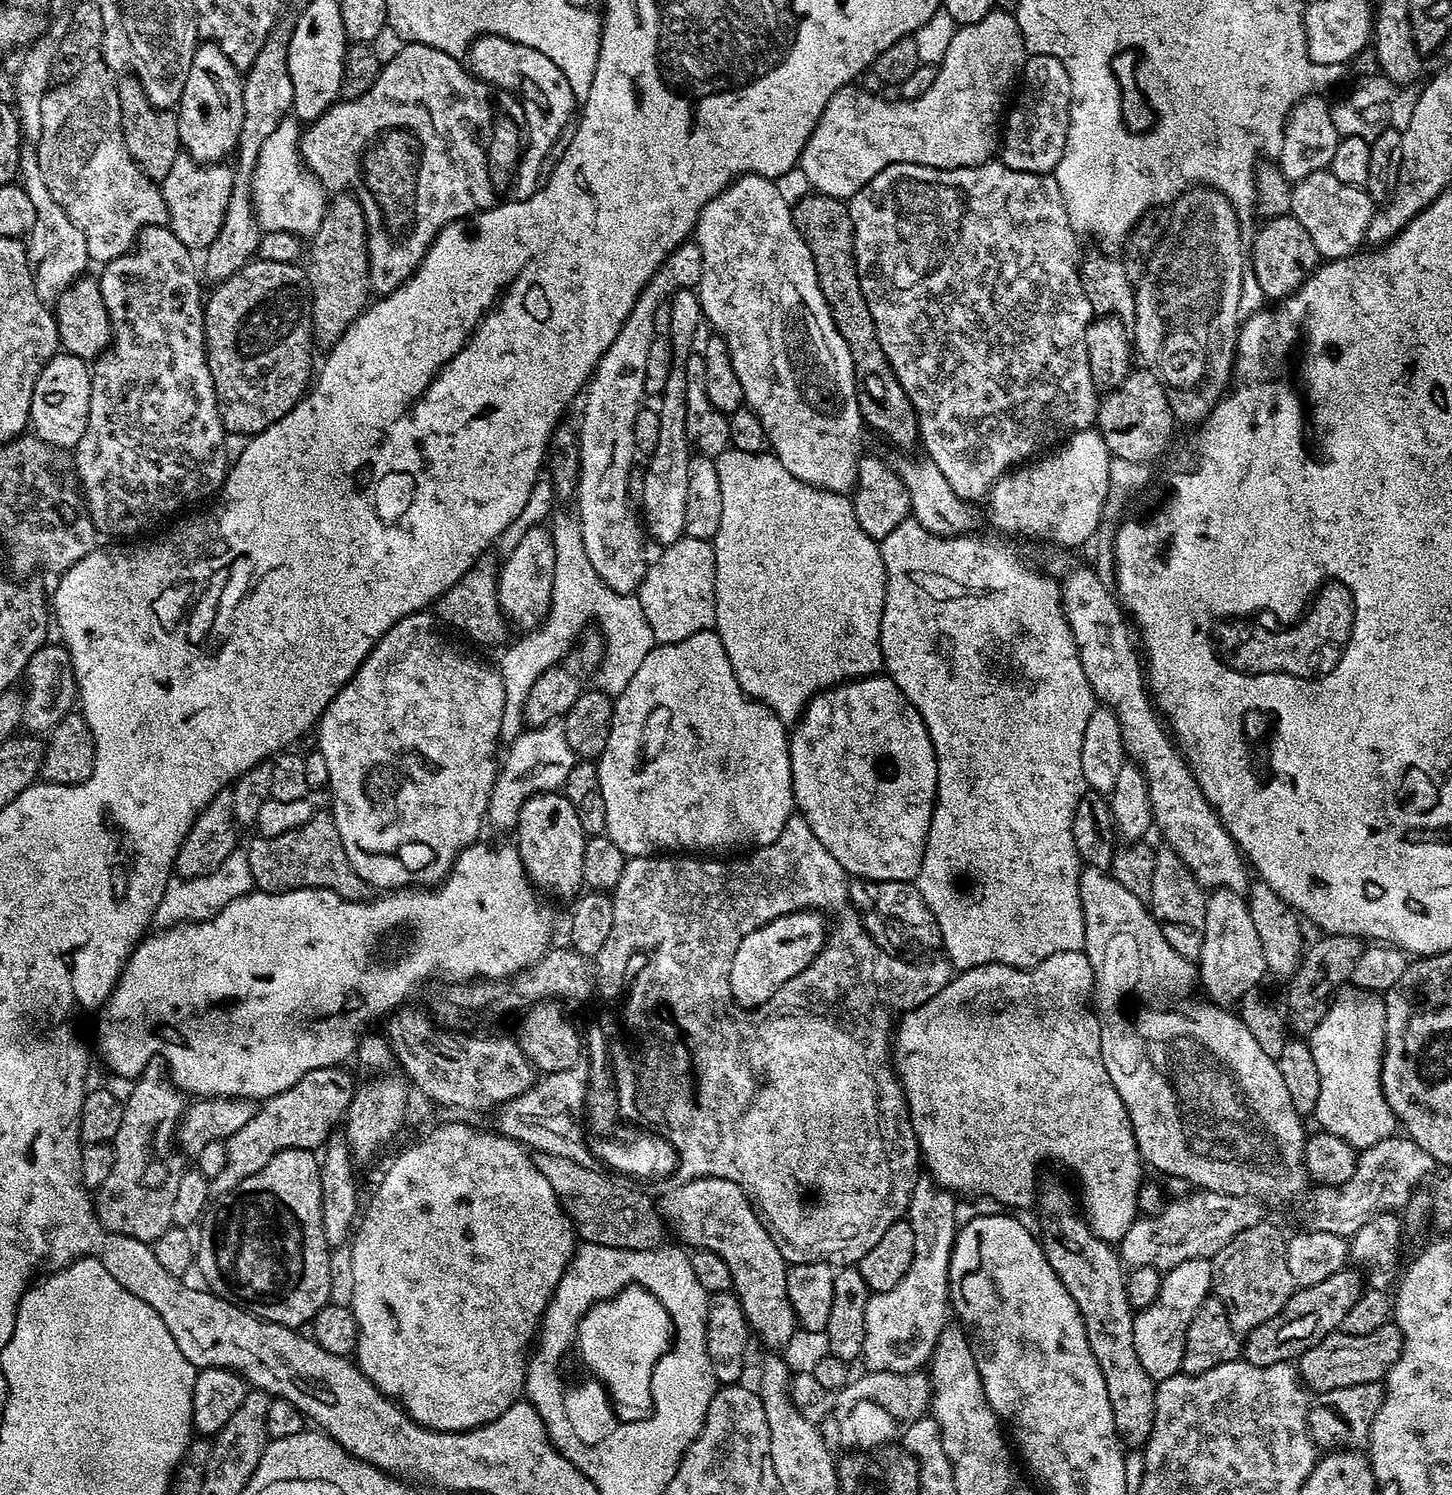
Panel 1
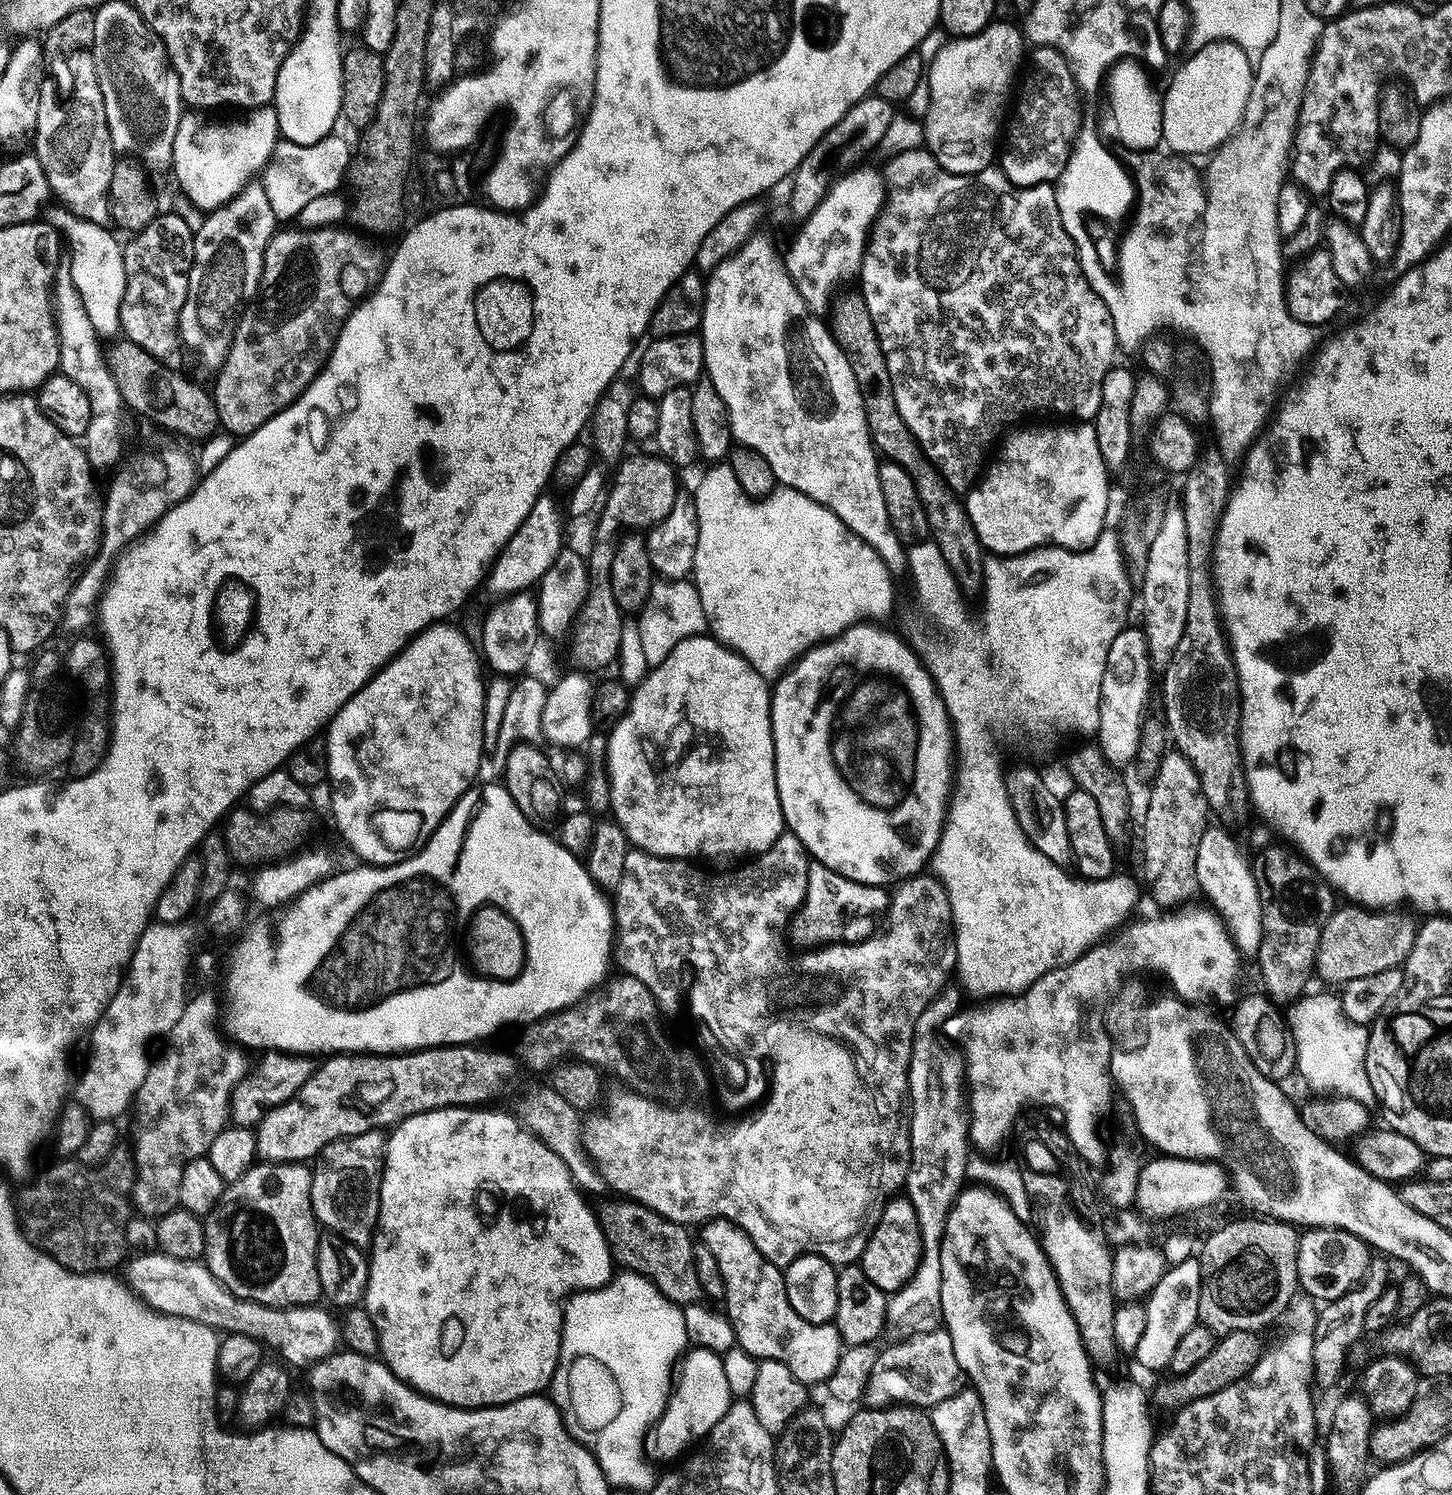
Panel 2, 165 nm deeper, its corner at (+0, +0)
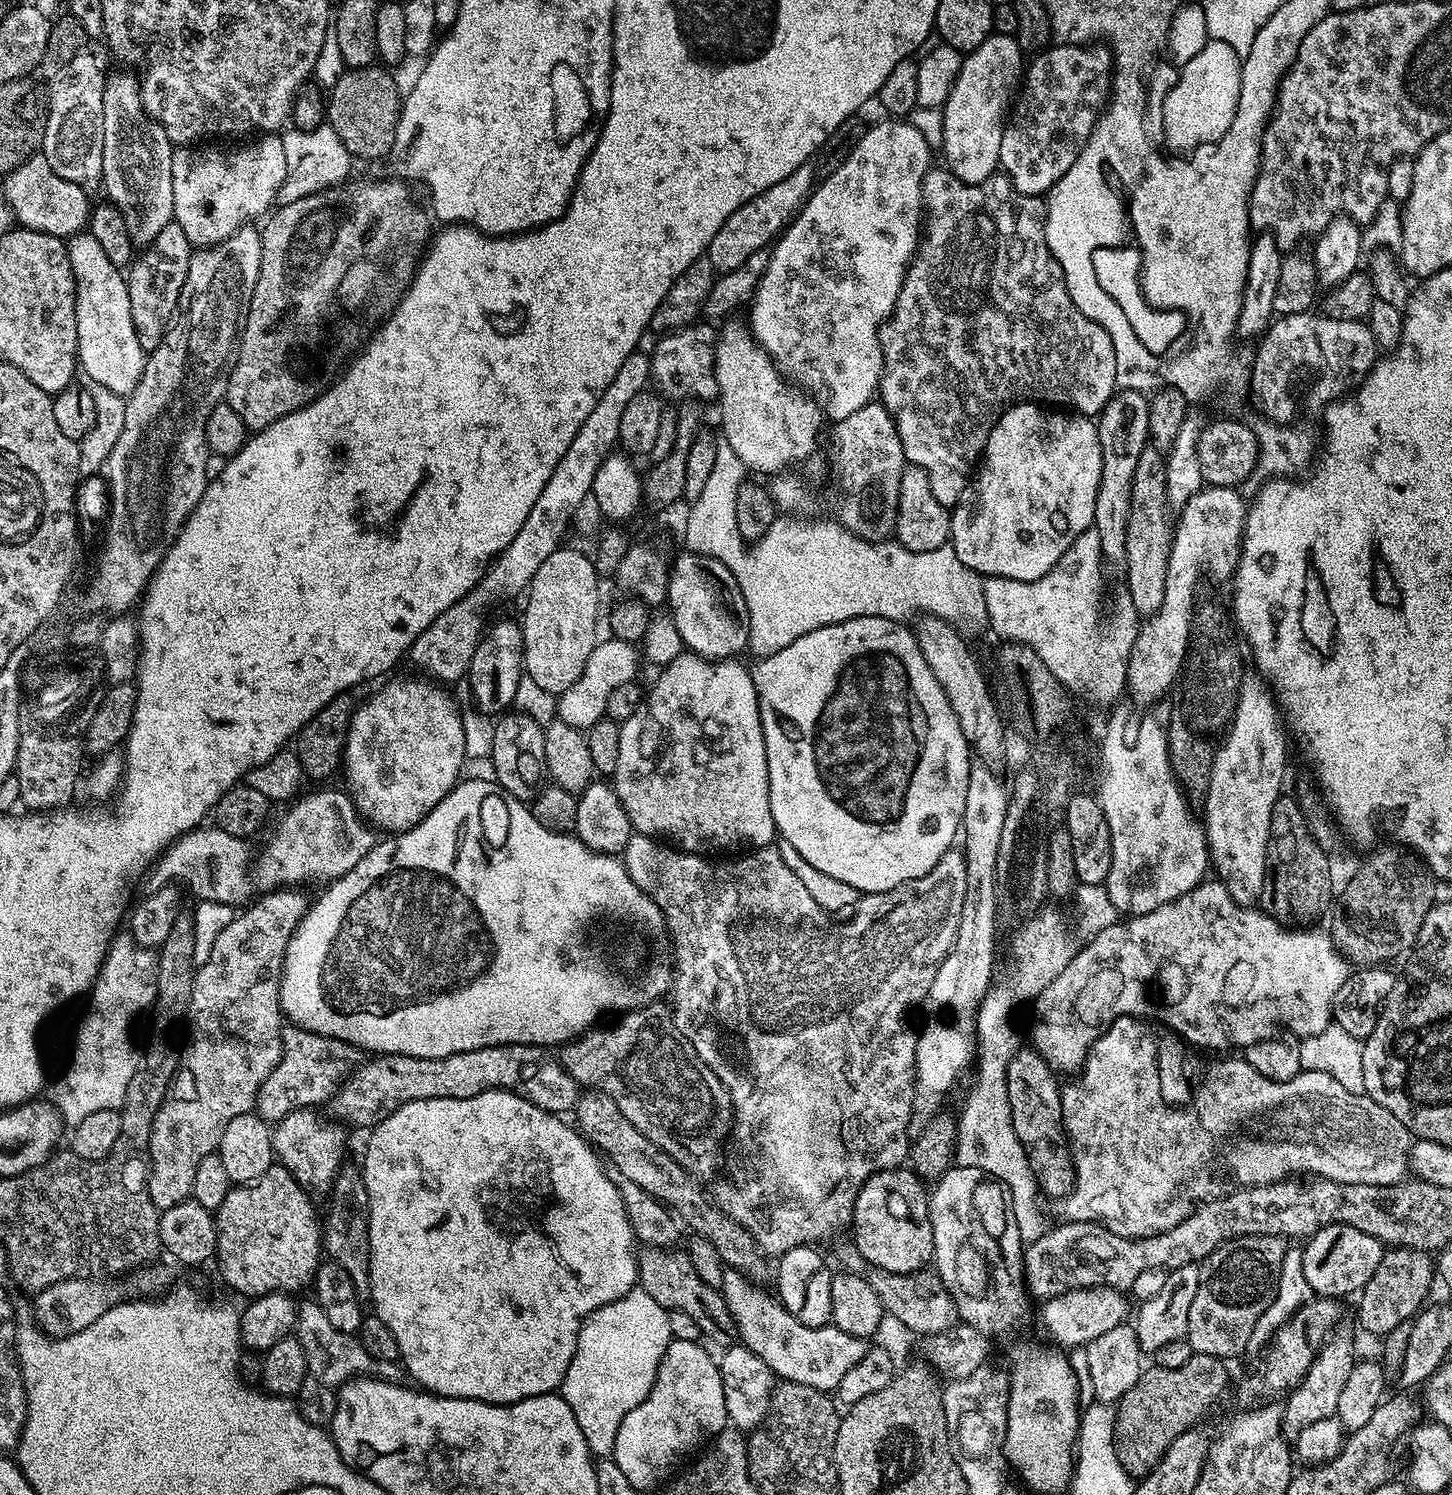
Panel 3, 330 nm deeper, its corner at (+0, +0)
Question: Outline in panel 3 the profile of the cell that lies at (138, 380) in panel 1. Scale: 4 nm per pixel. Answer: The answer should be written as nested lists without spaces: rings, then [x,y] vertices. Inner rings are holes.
[[[173,222],[162,226],[162,234],[158,234],[158,238],[154,238],[154,242],[150,242],[127,269],[134,333],[138,336],[142,350],[147,354],[160,345],[179,309],[182,286],[186,282],[193,251],[194,245],[186,238],[182,226]]]

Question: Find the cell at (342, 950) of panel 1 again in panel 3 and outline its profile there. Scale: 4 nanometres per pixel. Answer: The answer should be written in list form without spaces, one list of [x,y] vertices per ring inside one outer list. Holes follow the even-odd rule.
[[[461,779],[456,787],[446,794],[446,798],[442,798],[442,802],[438,802],[436,809],[433,812],[429,812],[415,828],[410,828],[407,832],[393,835],[391,838],[384,838],[388,840],[381,839],[370,850],[370,854],[366,854],[366,858],[362,858],[362,862],[358,862],[358,866],[354,866],[354,870],[350,870],[344,876],[331,881],[325,887],[328,889],[317,900],[313,899],[311,901],[308,913],[303,916],[300,920],[300,925],[294,930],[294,934],[290,938],[290,946],[286,946],[286,954],[284,955],[284,974],[280,981],[280,1003],[283,1007],[287,1023],[296,1024],[300,1028],[310,1030],[314,1034],[322,1034],[330,1038],[338,1038],[342,1042],[350,1042],[365,1053],[370,1052],[368,1054],[446,1058],[450,1054],[458,1054],[466,1050],[478,1050],[486,1046],[498,1046],[499,1044],[539,1044],[541,1046],[553,1046],[552,1044],[556,1044],[555,1046],[563,1046],[569,1040],[574,1040],[577,1036],[582,1036],[585,1032],[589,1031],[599,1021],[596,1019],[603,1012],[616,1012],[615,1014],[633,1012],[635,1008],[645,1008],[648,1004],[655,1004],[661,998],[669,995],[674,977],[674,958],[670,953],[668,921],[664,919],[663,910],[632,881],[623,859],[620,856],[608,856],[605,852],[595,852],[586,847],[580,840],[577,840],[575,835],[550,831],[546,826],[538,823],[534,818],[531,807],[525,801],[517,799],[511,801],[512,797],[503,786],[493,782],[491,779],[488,780]],[[503,816],[504,836],[496,828],[488,830],[490,821],[500,820]]]

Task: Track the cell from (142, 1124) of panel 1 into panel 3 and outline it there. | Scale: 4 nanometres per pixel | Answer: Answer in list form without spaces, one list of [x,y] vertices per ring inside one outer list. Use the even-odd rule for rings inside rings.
[[[296,886],[278,888],[274,892],[263,893],[249,903],[222,930],[214,941],[209,958],[197,967],[194,994],[190,994],[190,1006],[186,1013],[187,1019],[192,1019],[192,1025],[189,1028],[187,1025],[180,1065],[152,1127],[148,1189],[158,1209],[178,1206],[178,1202],[191,1197],[198,1164],[206,1158],[206,1154],[219,1149],[222,1134],[233,1118],[255,1109],[262,1084],[270,1078],[274,1066],[278,1066],[282,1058],[282,1030],[286,1017],[280,1003],[280,981],[284,974],[284,955],[294,930],[310,907],[309,897],[300,892],[303,891]]]

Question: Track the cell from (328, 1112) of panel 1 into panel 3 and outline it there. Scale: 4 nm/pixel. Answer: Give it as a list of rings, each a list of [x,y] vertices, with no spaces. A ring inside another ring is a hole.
[[[499,1044],[450,1054],[446,1058],[382,1054],[357,1068],[333,1097],[330,1106],[334,1108],[333,1115],[347,1125],[370,1128],[394,1110],[415,1100],[465,1100],[483,1092],[511,1090],[547,1112],[571,1113],[580,1101],[581,1085],[564,1069],[559,1059],[548,1052],[551,1051],[539,1044]]]

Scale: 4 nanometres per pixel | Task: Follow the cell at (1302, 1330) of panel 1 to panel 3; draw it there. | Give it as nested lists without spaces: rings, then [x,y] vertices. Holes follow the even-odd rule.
[[[1193,1353],[1185,1365],[1177,1369],[1158,1367],[1155,1364],[1143,1369],[1136,1384],[1116,1404],[1116,1452],[1124,1469],[1134,1478],[1142,1478],[1162,1460],[1174,1439],[1195,1427],[1214,1402],[1223,1394],[1230,1376],[1229,1365],[1219,1356]]]

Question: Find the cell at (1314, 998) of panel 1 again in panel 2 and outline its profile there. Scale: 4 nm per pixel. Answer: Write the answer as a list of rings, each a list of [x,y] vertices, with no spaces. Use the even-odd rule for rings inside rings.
[[[1340,906],[1332,913],[1318,942],[1321,954],[1328,952],[1328,960],[1321,959],[1315,975],[1328,984],[1343,986],[1354,978],[1366,978],[1381,970],[1399,968],[1416,941],[1417,921],[1412,921],[1404,910],[1373,910],[1363,906]]]

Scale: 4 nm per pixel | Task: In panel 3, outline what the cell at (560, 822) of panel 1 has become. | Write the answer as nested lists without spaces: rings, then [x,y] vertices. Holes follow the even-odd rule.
[[[517,710],[511,714],[501,715],[497,720],[500,721],[492,732],[492,764],[496,767],[495,783],[503,786],[512,798],[531,802],[544,791],[546,781],[549,779],[545,727],[534,718]]]

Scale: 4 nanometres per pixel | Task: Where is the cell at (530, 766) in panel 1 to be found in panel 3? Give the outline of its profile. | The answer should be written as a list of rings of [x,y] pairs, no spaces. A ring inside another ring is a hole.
[[[615,638],[601,639],[586,661],[585,669],[572,686],[558,696],[558,718],[570,726],[589,730],[604,718],[610,694],[624,682],[635,681],[642,668],[642,652],[637,645]]]

